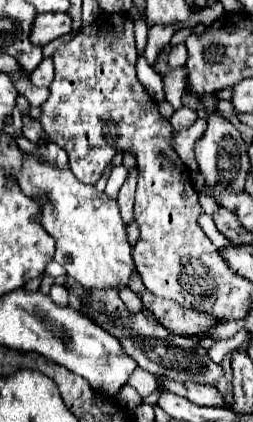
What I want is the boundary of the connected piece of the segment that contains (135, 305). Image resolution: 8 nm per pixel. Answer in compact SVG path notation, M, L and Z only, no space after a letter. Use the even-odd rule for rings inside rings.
M121 289L121 293L119 293L119 297L123 299L123 303L129 307L129 311L141 311L143 309L143 305L141 305L141 299L131 291L131 289Z

